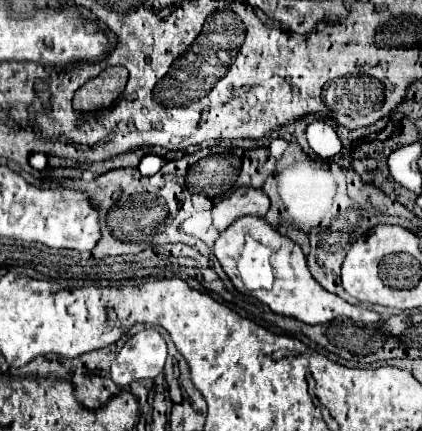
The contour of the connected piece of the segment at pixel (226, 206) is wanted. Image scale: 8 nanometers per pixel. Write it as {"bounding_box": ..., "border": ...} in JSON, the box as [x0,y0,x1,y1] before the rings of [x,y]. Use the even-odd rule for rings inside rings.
{"bounding_box":[213,187,269,231],"border":[[[239,187],[227,199],[219,201],[213,207],[213,227],[217,231],[225,231],[239,217],[245,215],[265,217],[267,211],[269,211],[269,197],[263,193],[263,189]]]}

